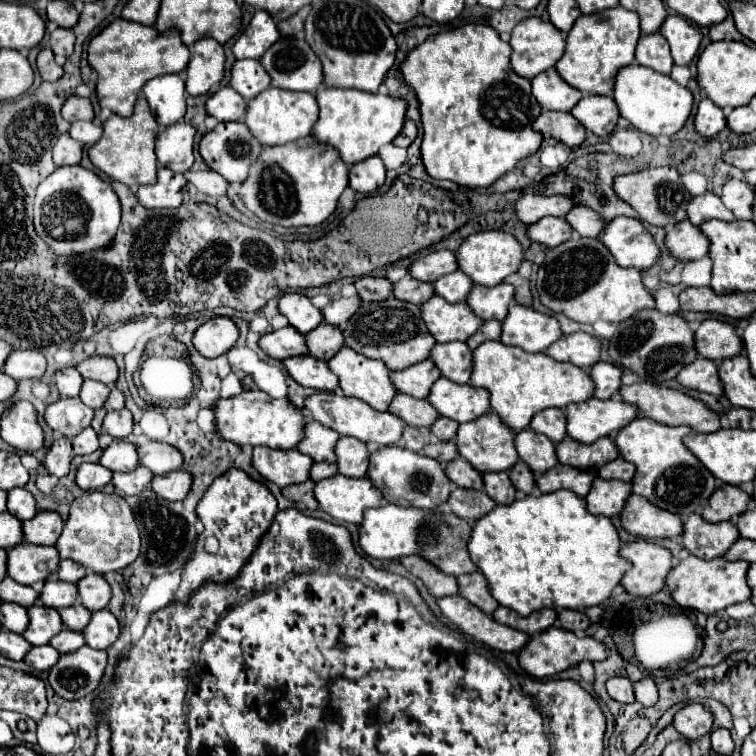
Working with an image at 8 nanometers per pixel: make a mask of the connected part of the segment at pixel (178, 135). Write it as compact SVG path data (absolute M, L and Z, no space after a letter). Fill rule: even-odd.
M172 124L160 130L156 138L156 158L174 172L188 172L194 164L194 134L190 124Z

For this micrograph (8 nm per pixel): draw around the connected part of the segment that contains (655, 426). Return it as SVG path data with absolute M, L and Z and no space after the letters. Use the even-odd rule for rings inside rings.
M640 416L622 428L614 438L620 456L636 464L632 492L648 498L658 508L680 514L682 518L692 512L700 512L716 488L716 478L706 472L702 462L698 462L698 458L684 446L684 436L690 432L692 430L688 426L666 426Z

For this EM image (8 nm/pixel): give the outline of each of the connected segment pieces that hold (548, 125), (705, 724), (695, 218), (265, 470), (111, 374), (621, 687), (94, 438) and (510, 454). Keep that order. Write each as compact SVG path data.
M542 112L532 128L540 134L548 134L554 140L574 148L584 142L584 126L568 112Z
M692 702L676 712L672 724L686 740L698 740L712 730L712 714L702 704Z
M706 192L702 196L696 196L692 198L690 202L690 210L688 210L688 220L696 226L704 224L706 220L724 220L724 222L734 222L734 214L722 204L722 200L712 194L712 192Z
M256 446L252 452L252 464L266 480L284 488L306 482L314 460L298 450L272 450L268 446Z
M92 356L76 366L76 370L90 380L98 380L106 386L114 386L118 380L118 364L112 356Z
M614 676L606 682L606 690L610 694L610 698L614 698L616 702L622 704L630 704L636 700L634 696L634 688L632 688L632 680L626 676Z
M92 426L84 428L72 440L72 448L74 448L74 454L92 454L94 450L98 450L98 434L94 432L94 428Z
M488 412L482 418L466 422L458 428L456 446L458 446L460 456L464 456L482 474L502 472L502 470L508 472L518 460L518 454L516 454L516 448L514 448L514 436L516 434L496 416L496 412Z

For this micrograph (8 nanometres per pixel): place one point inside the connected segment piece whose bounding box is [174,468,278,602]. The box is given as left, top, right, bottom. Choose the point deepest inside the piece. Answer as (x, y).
(236, 510)

